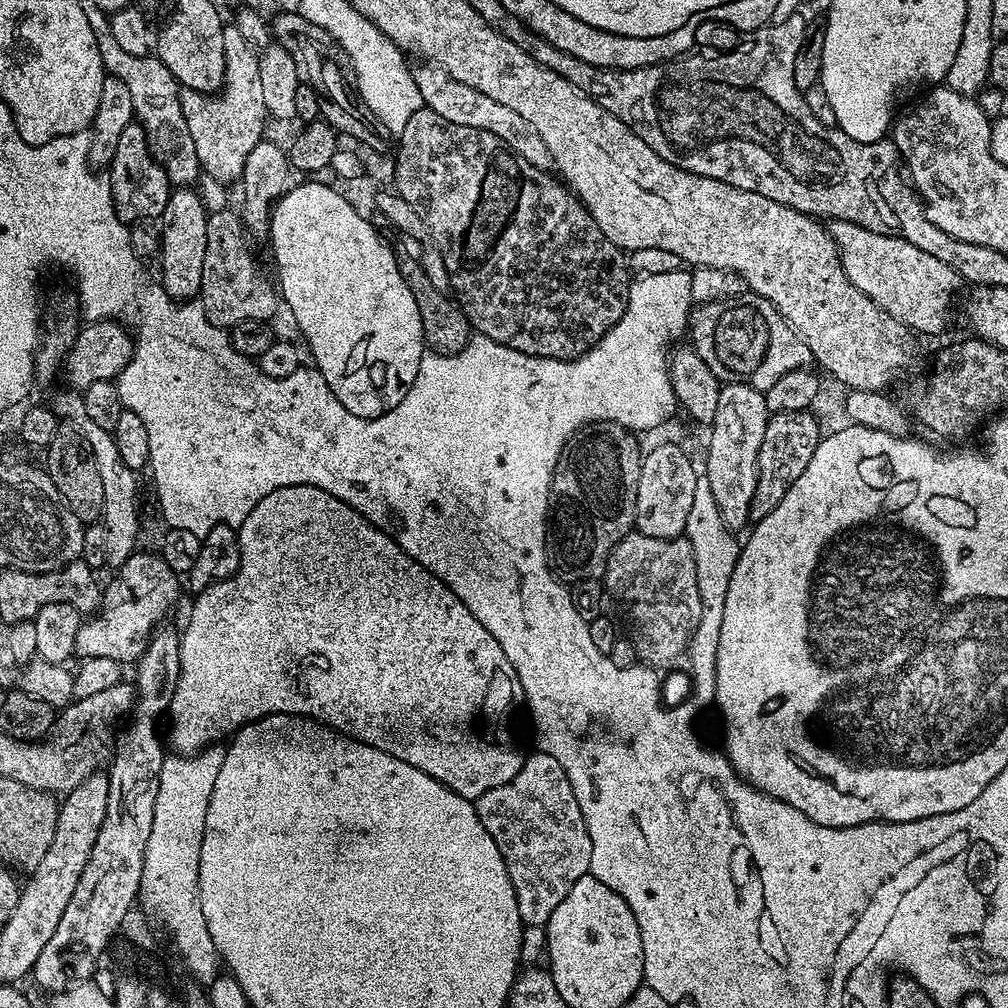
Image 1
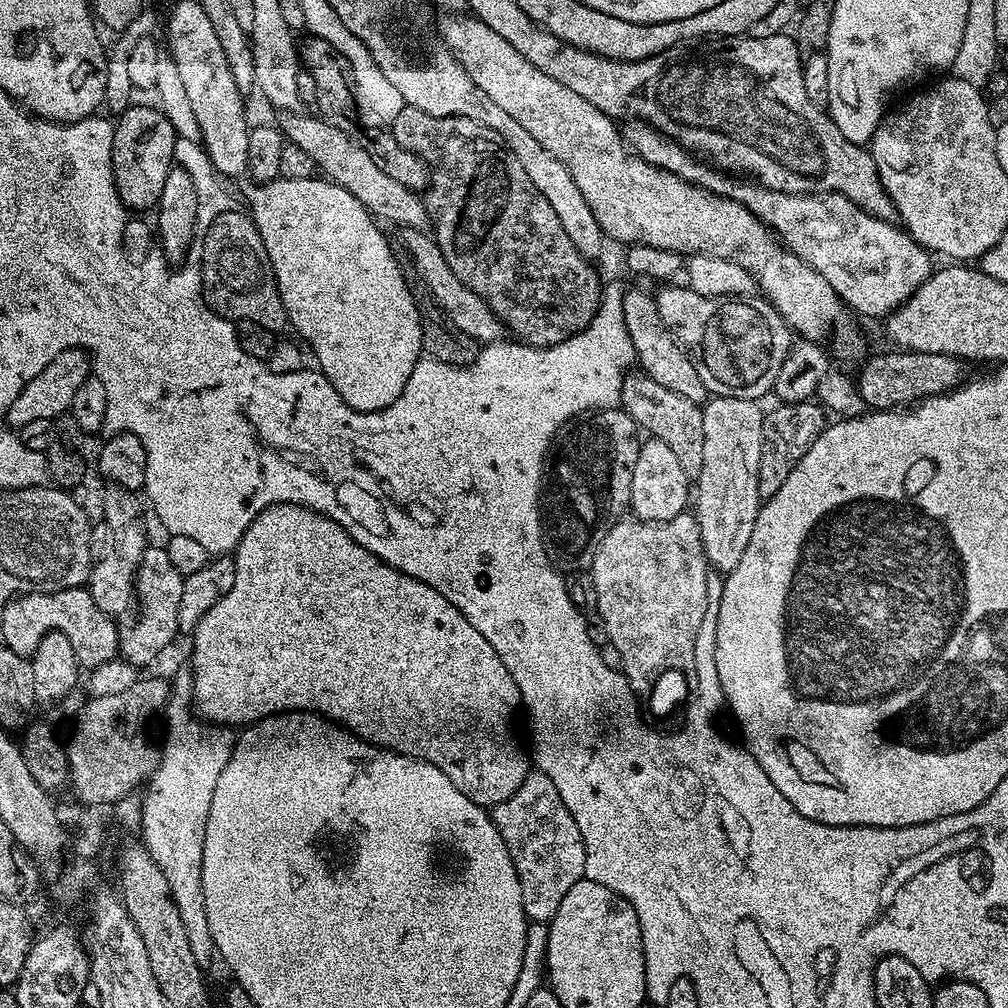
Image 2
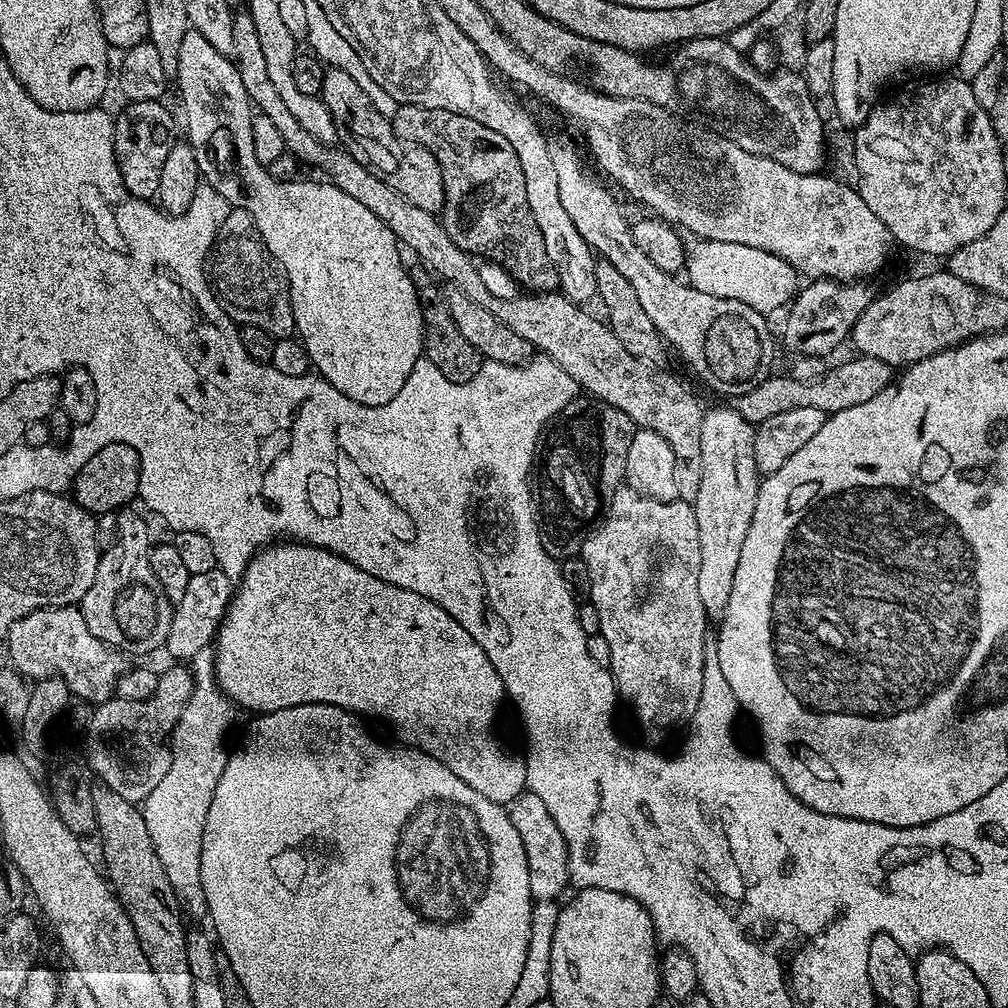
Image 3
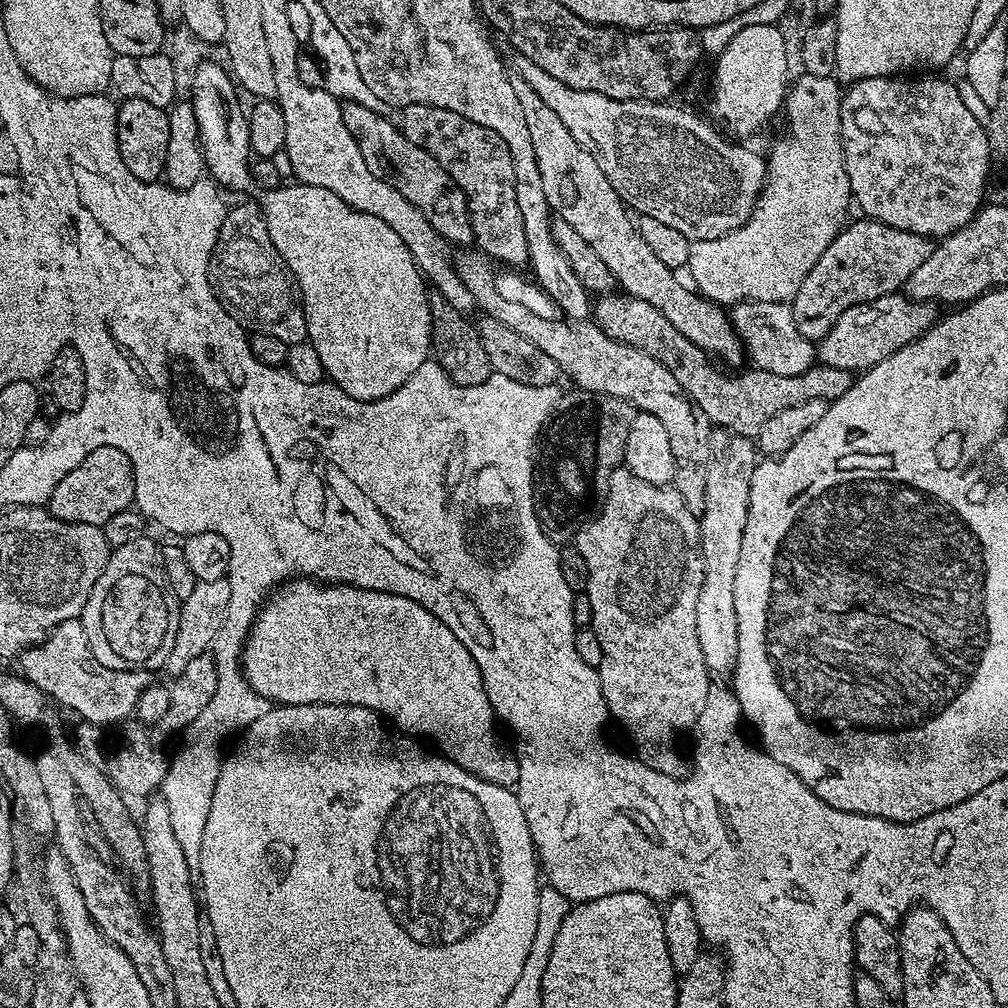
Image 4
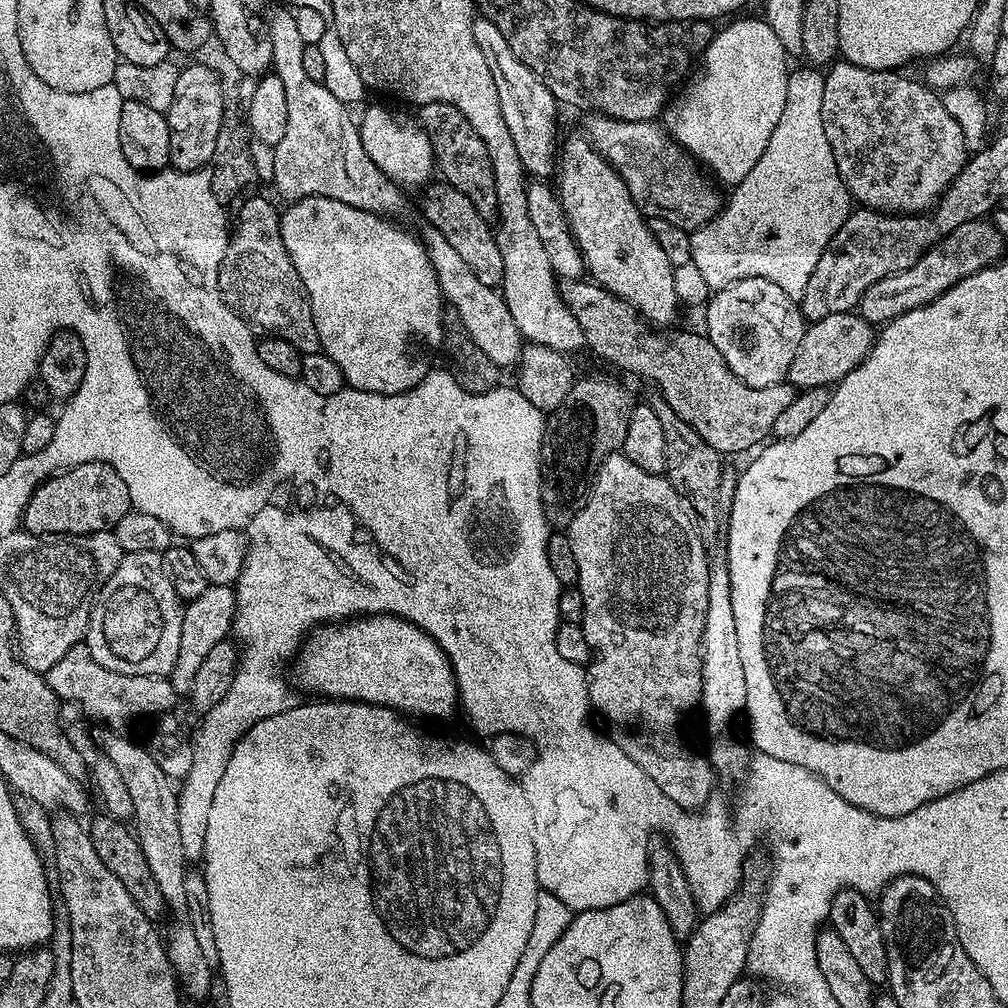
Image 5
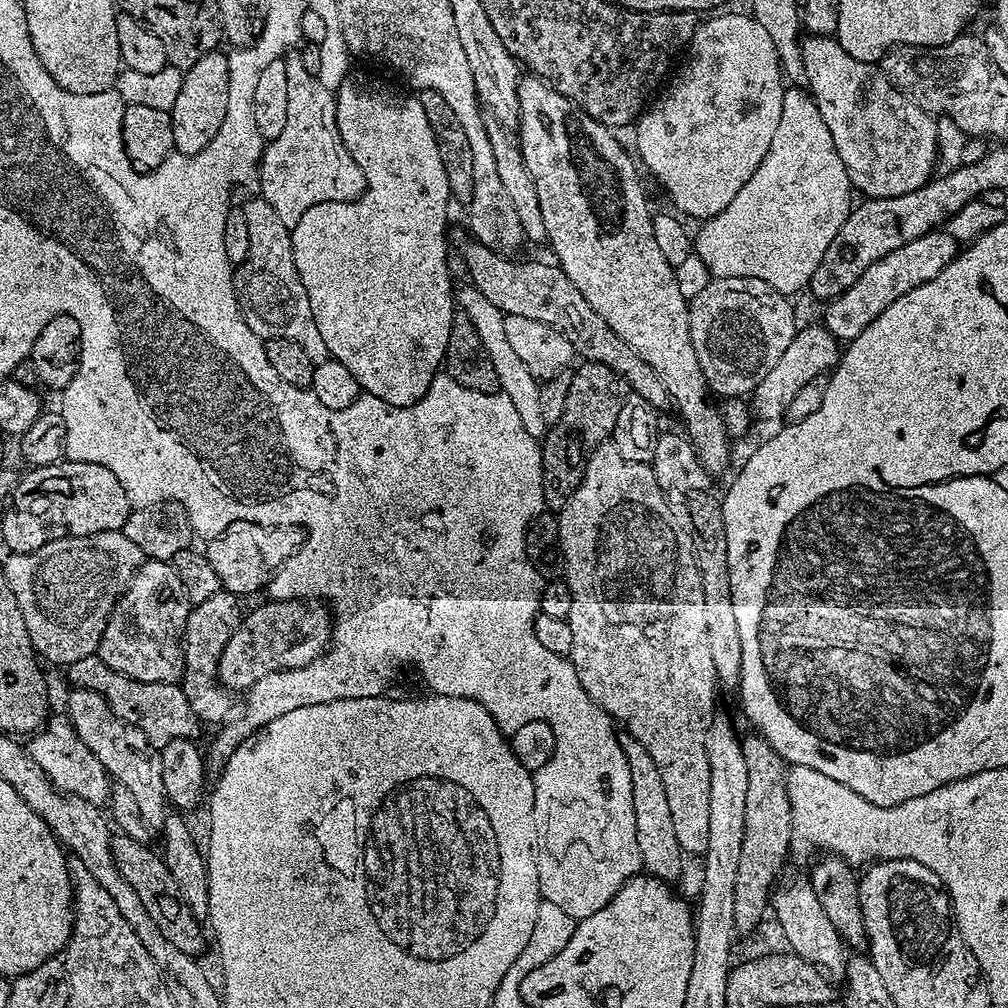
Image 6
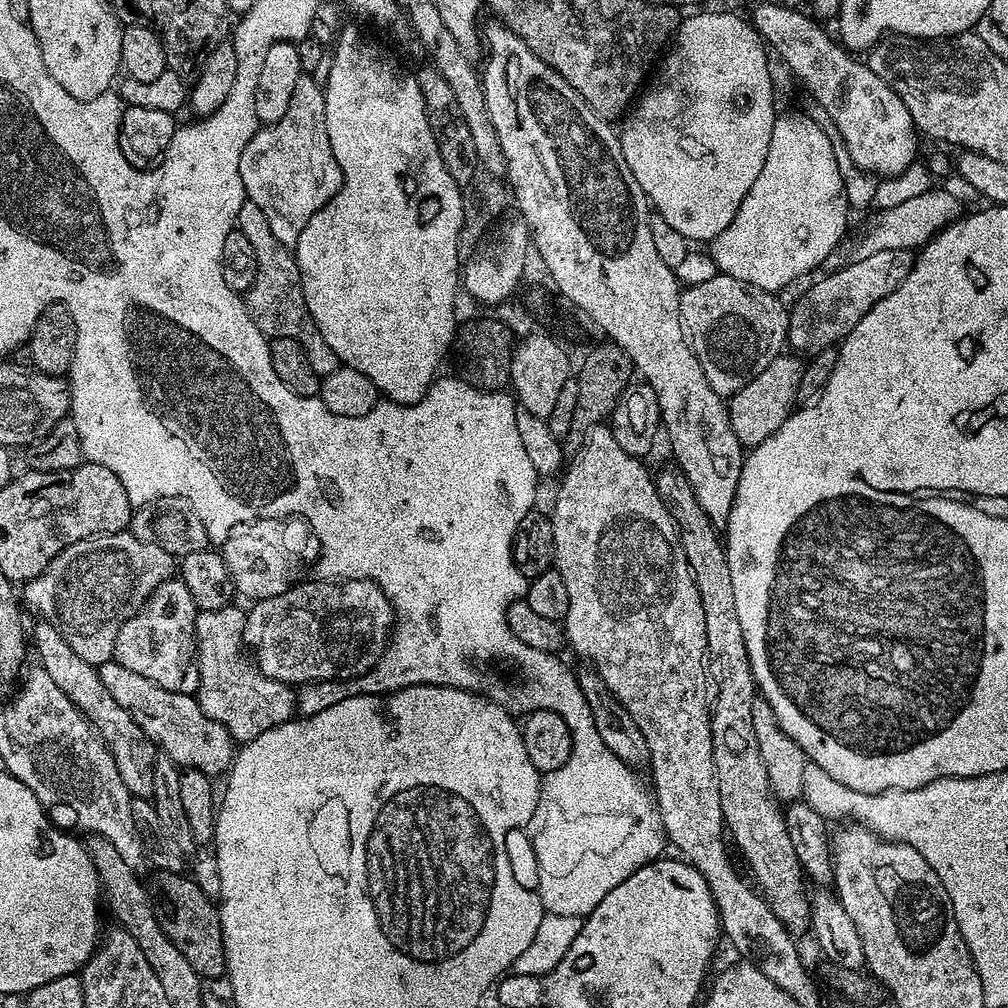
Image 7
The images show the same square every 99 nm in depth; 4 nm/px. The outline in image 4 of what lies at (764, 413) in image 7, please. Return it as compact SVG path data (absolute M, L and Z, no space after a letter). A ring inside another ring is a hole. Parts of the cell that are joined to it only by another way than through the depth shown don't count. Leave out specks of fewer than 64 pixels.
M904 294L883 296L869 304L850 306L850 310L846 310L846 314L842 314L818 342L819 363L853 374L873 368L878 362L890 358L890 354L902 350L902 346L930 332L938 319L936 308L935 303L909 300Z

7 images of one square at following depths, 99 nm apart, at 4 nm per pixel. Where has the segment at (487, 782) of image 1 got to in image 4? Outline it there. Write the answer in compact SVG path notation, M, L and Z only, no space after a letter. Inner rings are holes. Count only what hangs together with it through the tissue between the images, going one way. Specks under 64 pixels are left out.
M311 578L285 580L265 599L262 607L257 611L248 641L244 644L242 667L246 682L250 682L250 686L254 686L254 690L258 694L262 694L262 698L272 701L273 705L349 704L350 706L362 706L370 709L371 712L376 712L385 721L393 720L397 724L395 727L409 737L423 738L425 741L433 740L437 744L435 747L438 749L439 755L448 757L458 766L462 766L462 770L474 774L480 780L494 782L503 788L512 788L518 782L520 762L515 751L507 752L500 745L500 740L496 737L495 730L492 729L494 713L484 689L484 679L478 670L478 662L474 662L470 650L466 650L466 646L462 646L462 642L458 642L454 630L450 630L450 626L446 626L446 622L434 618L434 614L430 614L430 610L426 610L426 606L418 606L418 602L414 602L410 598L402 598L402 594L366 590L357 588L354 584L317 582Z

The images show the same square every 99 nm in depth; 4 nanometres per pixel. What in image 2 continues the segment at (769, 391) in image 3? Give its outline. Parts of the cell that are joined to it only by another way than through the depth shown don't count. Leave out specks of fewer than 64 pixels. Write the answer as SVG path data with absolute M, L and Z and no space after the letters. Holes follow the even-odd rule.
M891 351L884 352L881 356L869 355L863 361L865 364L860 372L860 378L858 377L858 389L869 409L896 410L901 406L912 406L927 396L939 396L959 388L965 379L965 365L955 356Z

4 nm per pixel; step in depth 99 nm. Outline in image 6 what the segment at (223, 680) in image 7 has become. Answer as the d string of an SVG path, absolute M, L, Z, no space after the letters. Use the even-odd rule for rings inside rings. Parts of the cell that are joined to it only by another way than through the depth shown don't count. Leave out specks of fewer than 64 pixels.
M221 590L206 598L206 602L195 605L189 611L188 621L184 627L184 679L182 687L186 694L186 702L190 702L190 710L194 710L197 721L220 726L233 715L233 693L223 687L218 678L218 666L222 658L222 650L226 650L226 642L240 625L242 611L241 601L233 592Z

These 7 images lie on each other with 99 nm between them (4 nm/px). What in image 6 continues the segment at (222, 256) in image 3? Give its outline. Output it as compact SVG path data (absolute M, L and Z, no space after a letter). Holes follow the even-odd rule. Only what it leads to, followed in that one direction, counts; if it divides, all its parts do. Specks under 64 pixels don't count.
M263 198L243 201L247 233L250 234L250 248L246 258L235 265L232 284L236 287L236 298L244 320L258 334L261 340L270 338L290 338L302 346L312 364L321 364L330 359L326 342L314 326L310 310L310 298L306 298L306 286L294 266L294 250L290 229L274 211L274 206Z

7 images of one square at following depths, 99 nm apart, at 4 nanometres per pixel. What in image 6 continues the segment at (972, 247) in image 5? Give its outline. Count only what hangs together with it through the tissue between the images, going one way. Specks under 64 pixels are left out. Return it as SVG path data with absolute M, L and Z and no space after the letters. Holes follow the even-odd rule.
M945 230L927 232L922 238L914 238L914 242L906 242L906 246L898 246L898 250L866 266L866 272L854 282L854 286L850 286L850 290L827 301L825 308L828 309L822 317L824 327L841 342L858 338L858 334L862 334L862 330L866 330L866 326L870 326L890 302L898 302L898 298L910 290L938 278L938 274L942 274L944 267L956 257L957 251L958 241Z

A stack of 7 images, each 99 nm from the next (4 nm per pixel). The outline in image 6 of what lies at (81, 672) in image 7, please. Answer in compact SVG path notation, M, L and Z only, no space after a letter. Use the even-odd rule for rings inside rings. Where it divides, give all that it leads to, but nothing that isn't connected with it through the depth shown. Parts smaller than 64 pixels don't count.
M73 687L71 691L66 715L78 738L82 738L82 742L86 742L86 747L90 749L90 754L94 754L98 762L102 762L109 777L130 790L138 810L142 810L145 822L153 830L163 829L164 819L170 814L170 791L164 785L164 764L156 753L159 752L157 745L152 744L150 738L146 738L146 734L138 730L138 726L118 718L118 714L110 710L102 694L78 687Z

